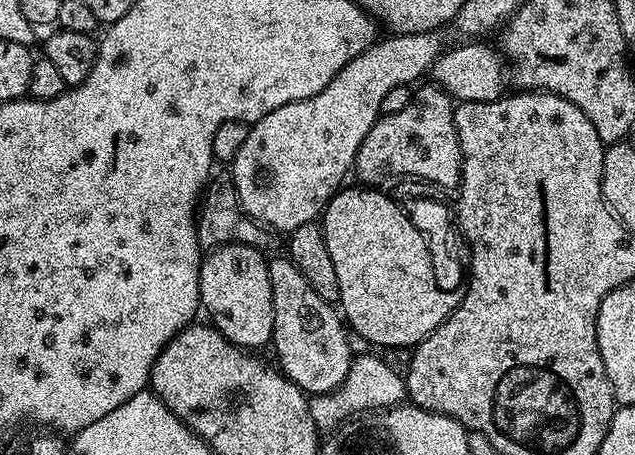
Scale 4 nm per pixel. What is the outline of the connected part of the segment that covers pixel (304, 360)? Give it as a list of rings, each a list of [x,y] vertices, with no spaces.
[[[272,257],[267,263],[269,284],[273,288],[273,332],[270,345],[275,346],[279,356],[277,364],[282,373],[291,382],[296,382],[304,394],[328,394],[341,385],[351,367],[353,351],[347,339],[348,327],[340,311],[313,292],[309,280],[301,276],[290,257],[282,257]]]

